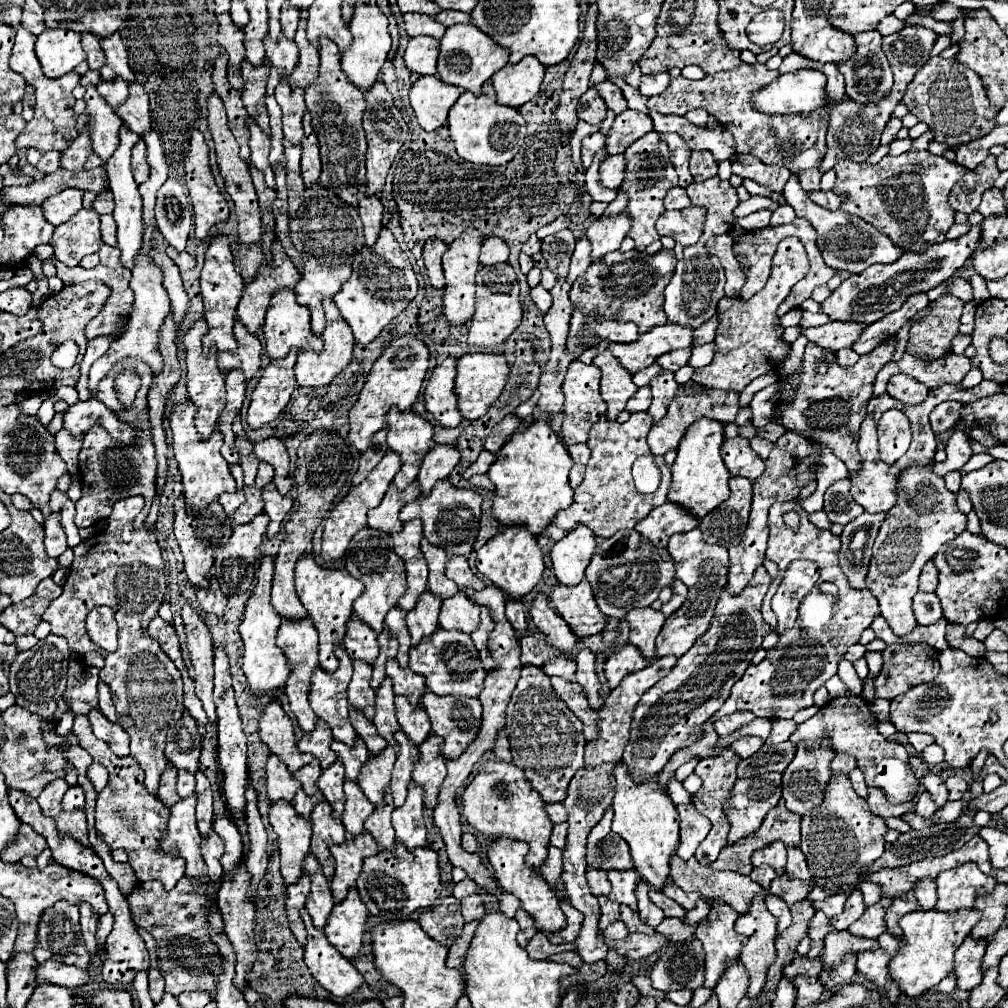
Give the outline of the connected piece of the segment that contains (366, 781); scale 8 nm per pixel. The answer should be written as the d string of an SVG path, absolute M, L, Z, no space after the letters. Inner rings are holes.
M387 747L379 755L371 755L367 765L363 767L359 775L359 787L373 805L383 803L383 791L389 787L393 765L395 765L395 751L393 747Z

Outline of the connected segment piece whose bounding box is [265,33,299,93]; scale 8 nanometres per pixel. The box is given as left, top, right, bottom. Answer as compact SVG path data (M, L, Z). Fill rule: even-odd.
M283 33L279 35L277 43L273 43L269 37L265 39L265 53L271 63L271 73L267 83L271 93L283 77L289 77L289 73L295 71L295 65L299 65L299 55L297 55L297 45L289 41Z

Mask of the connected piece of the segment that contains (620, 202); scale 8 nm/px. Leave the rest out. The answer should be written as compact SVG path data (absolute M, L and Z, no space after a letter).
M619 193L617 197L608 204L604 214L601 216L601 219L606 219L613 217L624 211L627 207L628 197L624 193Z

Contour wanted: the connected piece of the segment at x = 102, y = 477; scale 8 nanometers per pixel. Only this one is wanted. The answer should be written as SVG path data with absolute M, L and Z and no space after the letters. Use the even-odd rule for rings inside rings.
M123 359L99 383L97 397L107 407L115 409L115 413L121 413L121 415L127 413L127 411L135 411L133 423L137 423L137 427L139 427L137 429L139 439L137 439L137 445L123 445L123 443L115 441L99 425L87 431L87 435L83 439L83 447L79 451L79 477L81 477L81 485L83 485L83 495L77 501L77 515L75 515L75 525L77 527L89 527L89 525L95 525L101 519L107 519L109 513L111 513L111 509L113 509L113 503L119 501L119 499L123 499L123 497L131 497L131 495L143 495L145 497L145 507L143 507L143 511L133 521L135 529L143 527L143 521L145 521L145 517L149 513L149 507L151 507L151 501L153 501L153 495L155 495L155 467L157 467L153 439L151 439L151 431L149 431L149 419L147 419L147 391L149 391L151 381L153 381L151 369L143 361ZM123 369L135 369L139 373L139 379L141 379L139 393L135 397L133 407L129 407L129 409L121 401L117 401L117 393L115 393L115 377Z

